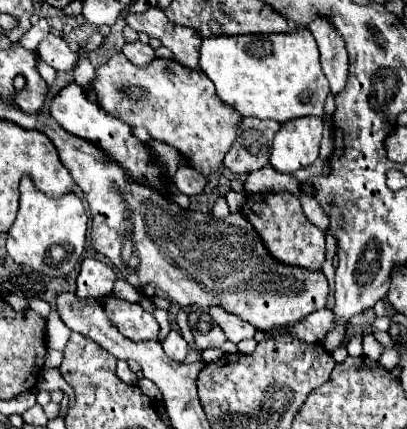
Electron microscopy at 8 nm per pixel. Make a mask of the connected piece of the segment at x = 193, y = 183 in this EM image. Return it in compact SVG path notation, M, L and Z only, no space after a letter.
M180 167L176 173L174 173L174 185L180 193L186 193L186 195L198 195L204 185L206 185L206 179L202 173L198 173L196 169L192 167Z

